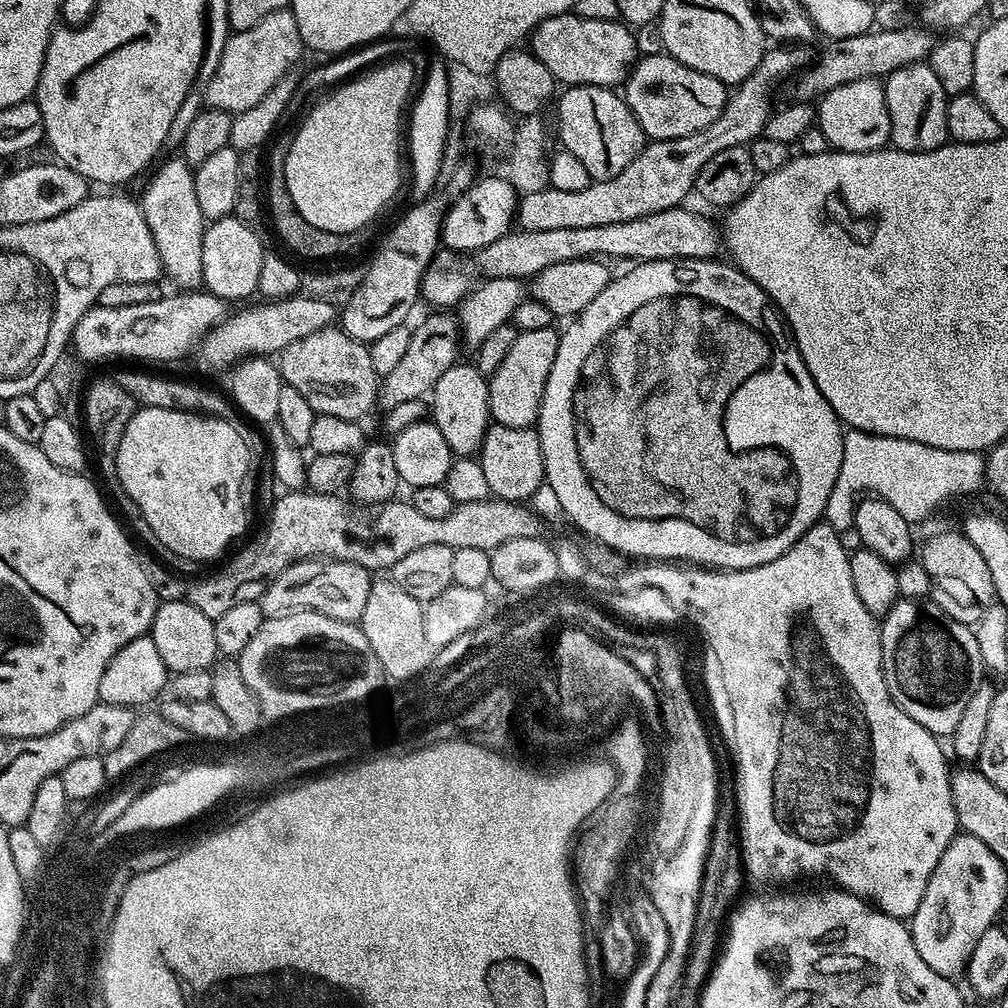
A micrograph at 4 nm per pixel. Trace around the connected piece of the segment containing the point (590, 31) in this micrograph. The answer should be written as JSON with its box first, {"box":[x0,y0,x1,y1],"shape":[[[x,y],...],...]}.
{"box":[530,14,638,89],"shape":[[[575,14],[551,16],[530,33],[530,50],[561,85],[589,84],[615,89],[628,79],[638,59],[632,32],[633,29],[620,20],[598,22],[598,18],[582,18]]]}

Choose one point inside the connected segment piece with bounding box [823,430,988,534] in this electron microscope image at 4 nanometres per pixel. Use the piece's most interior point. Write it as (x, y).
(915, 478)

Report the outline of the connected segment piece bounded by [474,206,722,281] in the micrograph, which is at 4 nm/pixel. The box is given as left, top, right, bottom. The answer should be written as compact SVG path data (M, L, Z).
M681 206L610 226L585 226L579 230L513 230L498 238L498 242L490 242L490 246L479 248L474 254L474 263L481 277L497 276L527 281L549 266L558 266L558 262L589 258L627 262L706 260L715 257L719 248L721 251L722 232L717 221L715 224L691 212L688 206Z

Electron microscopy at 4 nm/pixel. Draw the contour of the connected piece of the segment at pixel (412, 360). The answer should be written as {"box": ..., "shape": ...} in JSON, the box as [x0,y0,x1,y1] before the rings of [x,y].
{"box":[378,310,462,410],"shape":[[[436,310],[431,313],[420,325],[412,328],[410,346],[406,346],[406,354],[382,378],[382,383],[378,388],[378,404],[384,410],[398,406],[398,402],[410,402],[427,397],[432,391],[432,387],[450,370],[452,364],[457,363],[456,356],[462,349],[462,329],[455,315],[444,310]]]}

